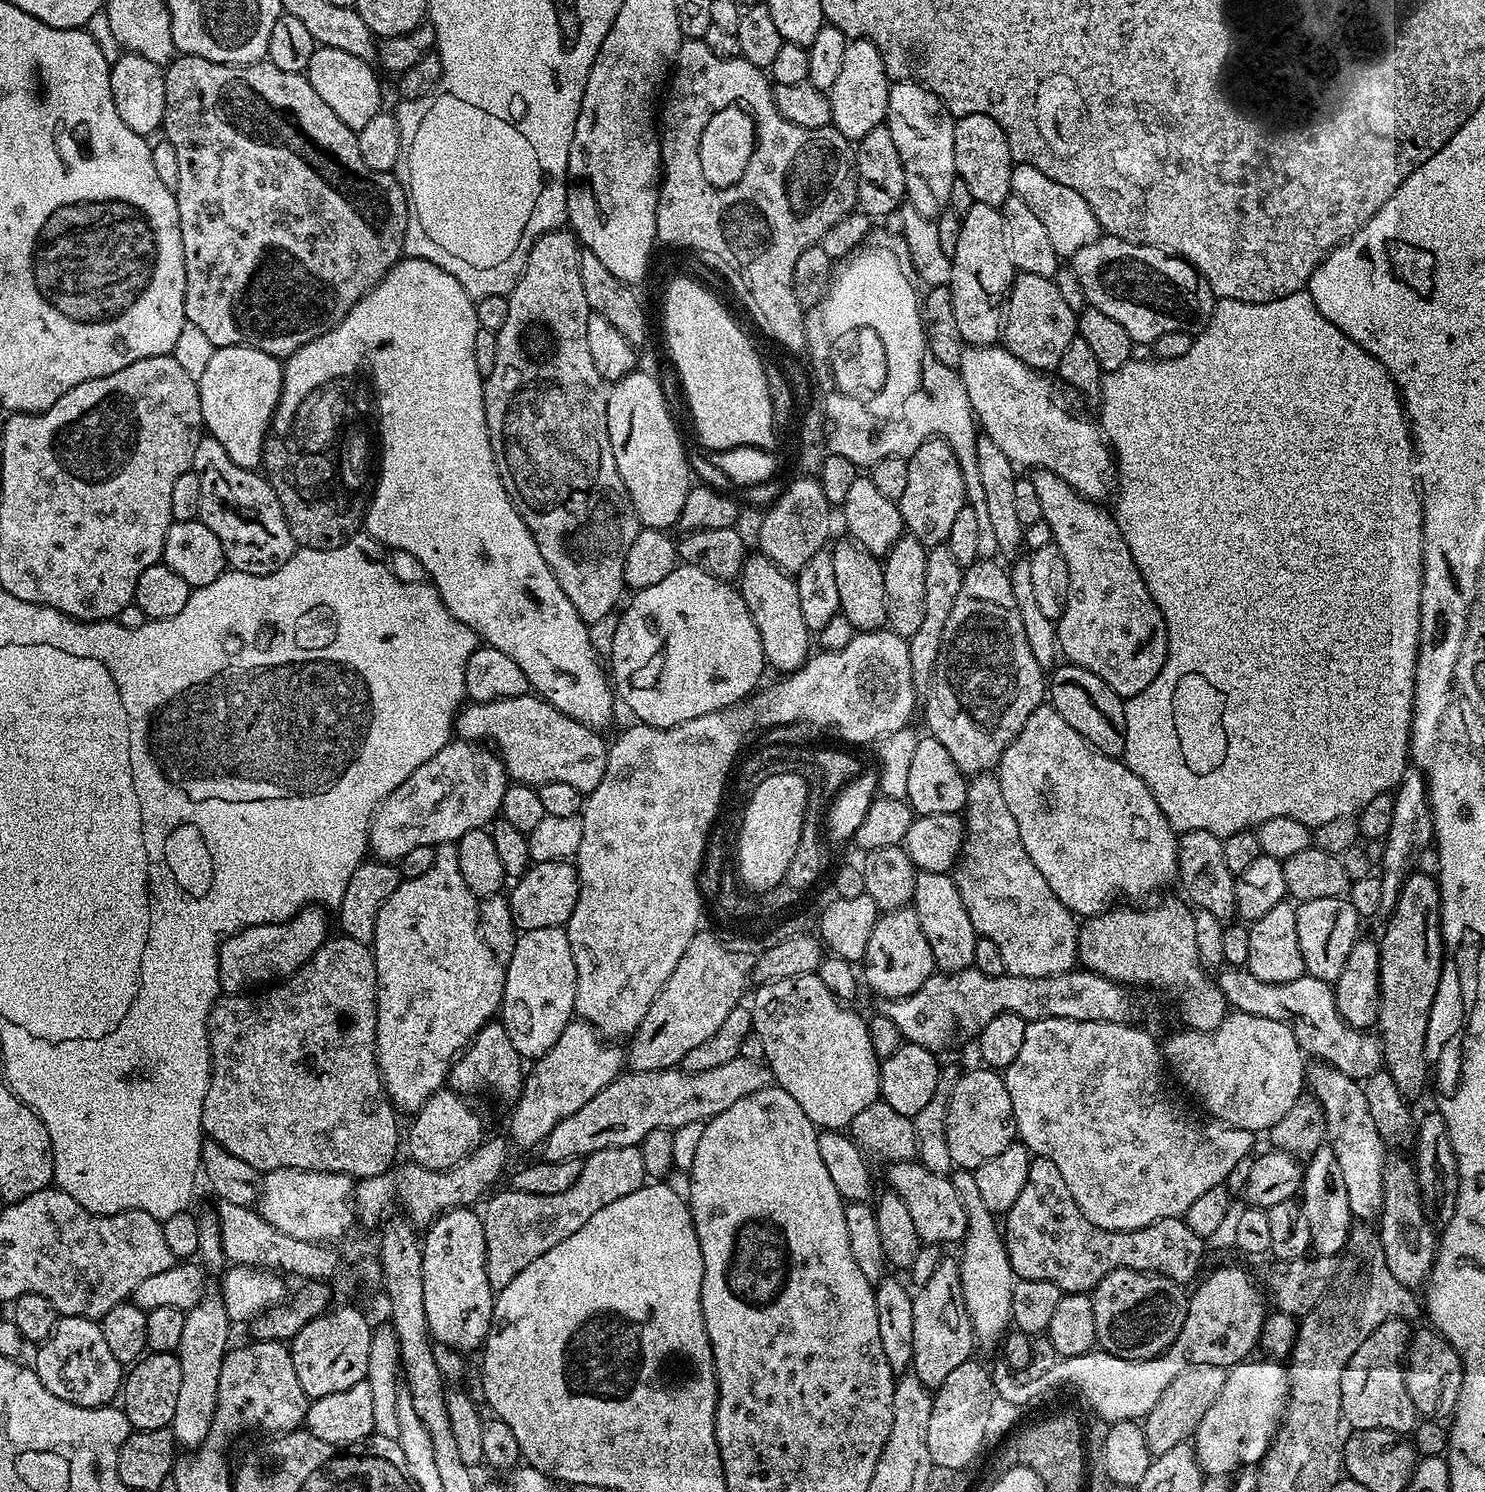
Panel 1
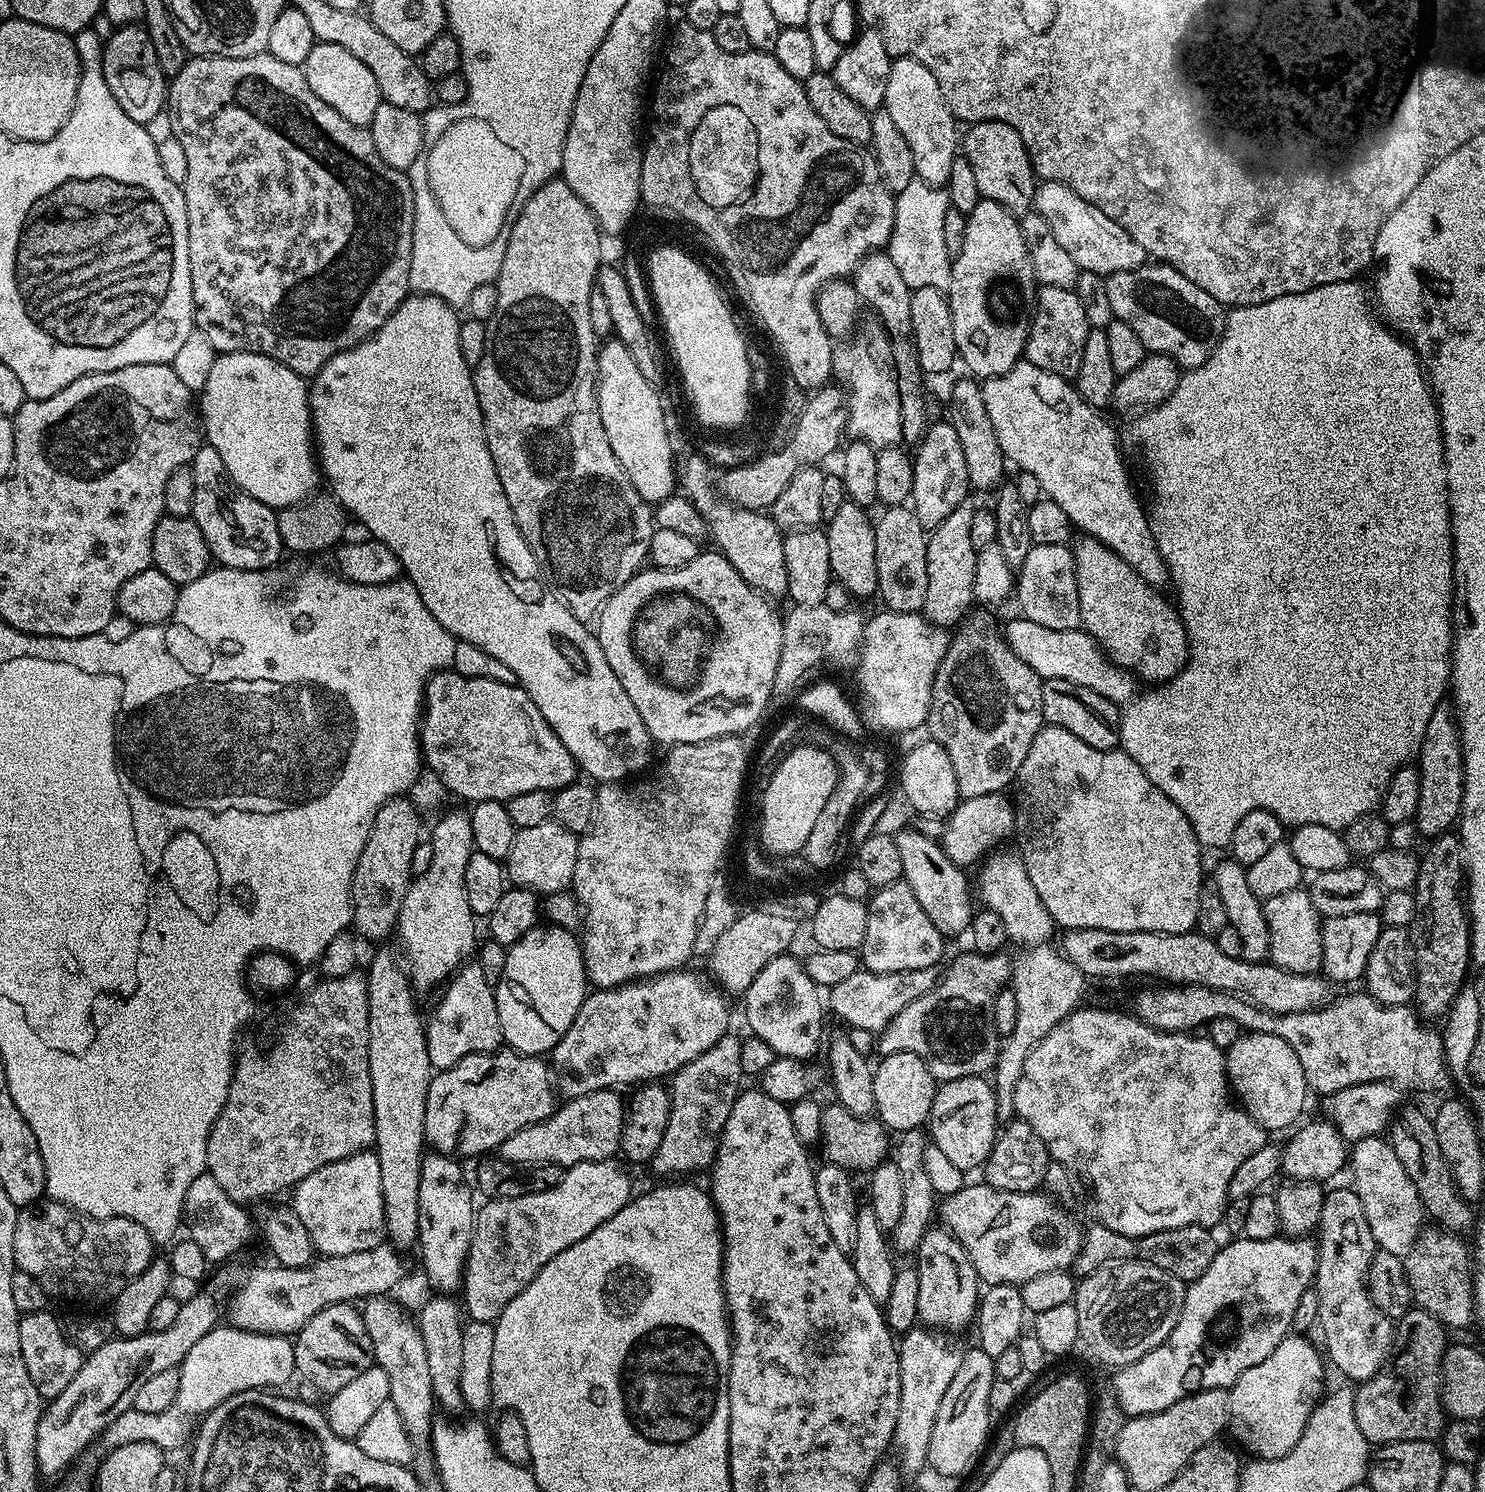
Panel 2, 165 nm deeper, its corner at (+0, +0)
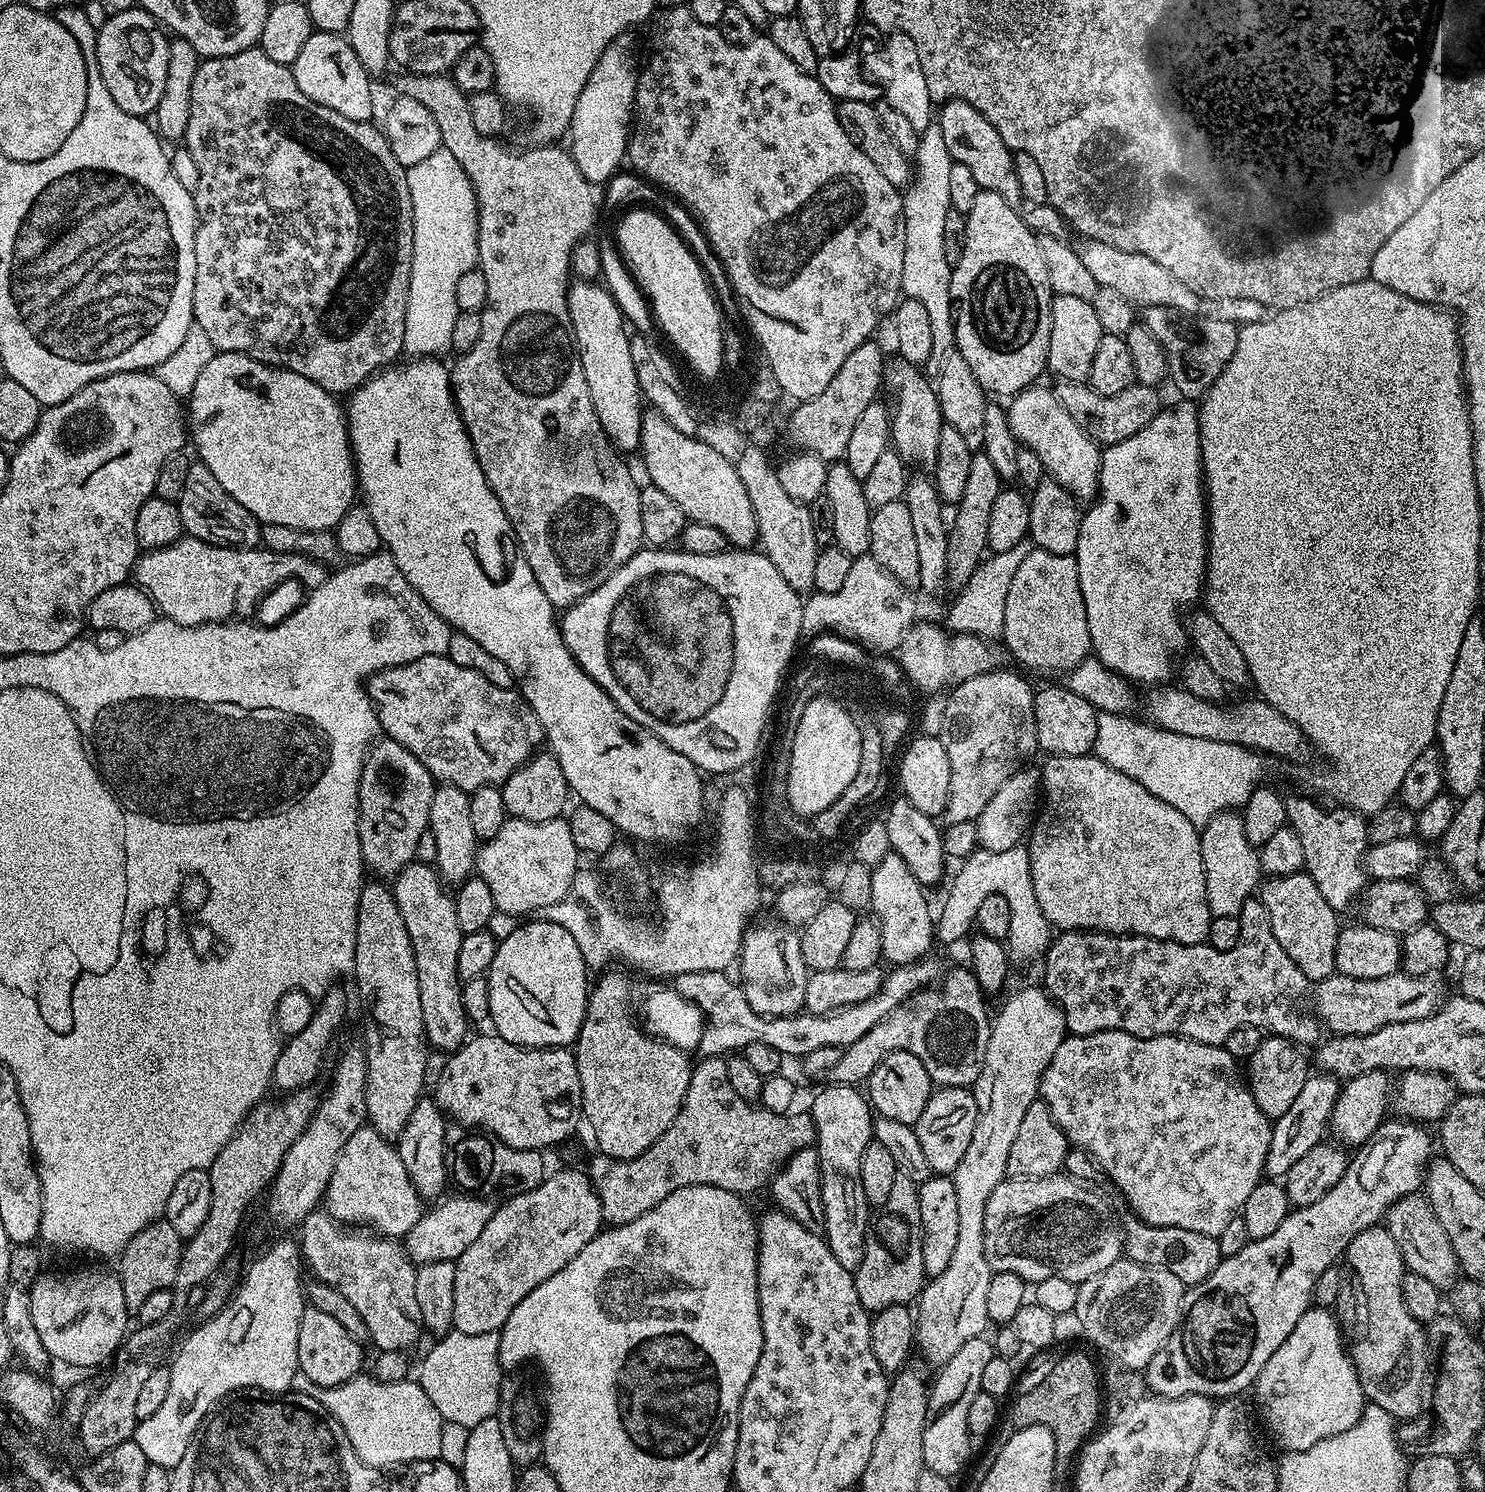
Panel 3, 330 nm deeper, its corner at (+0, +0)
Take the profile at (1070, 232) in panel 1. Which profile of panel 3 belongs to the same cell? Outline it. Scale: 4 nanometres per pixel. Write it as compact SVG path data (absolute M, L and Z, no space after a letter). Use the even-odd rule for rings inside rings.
M1085 239L1084 245L1079 245L1078 251L1086 270L1094 277L1096 285L1110 290L1118 290L1118 294L1123 294L1126 299L1131 300L1137 306L1149 308L1150 306L1166 306L1167 308L1177 308L1189 316L1209 316L1222 322L1230 322L1237 326L1253 324L1264 319L1266 309L1262 302L1253 302L1251 298L1206 298L1199 296L1190 286L1182 286L1154 258L1146 258L1142 254L1134 254L1126 250L1118 250L1114 246L1106 246L1097 240Z

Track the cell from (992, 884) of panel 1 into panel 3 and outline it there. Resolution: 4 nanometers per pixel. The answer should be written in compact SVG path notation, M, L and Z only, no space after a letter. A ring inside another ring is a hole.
M1043 987L1037 988L1020 988L1004 1005L1000 1008L1000 1013L995 1013L992 1020L992 1037L990 1038L990 1046L986 1046L986 1062L982 1074L978 1074L976 1083L971 1089L974 1098L978 1102L978 1122L974 1126L974 1130L970 1134L970 1146L966 1146L966 1154L962 1154L962 1162L958 1162L958 1166L950 1175L954 1182L954 1194L958 1194L958 1243L954 1245L954 1258L950 1258L950 1262L946 1266L946 1270L942 1270L942 1274L931 1277L920 1289L918 1299L914 1304L914 1315L916 1318L916 1343L915 1347L918 1352L921 1352L933 1366L939 1366L950 1362L950 1358L954 1358L954 1354L958 1354L958 1350L962 1350L962 1346L966 1346L966 1342L970 1342L975 1336L984 1336L987 1333L987 1328L990 1328L990 1321L986 1314L986 1294L990 1290L990 1278L993 1270L988 1264L986 1258L986 1246L984 1245L984 1223L986 1222L986 1202L990 1198L990 1194L994 1194L994 1186L998 1186L1008 1176L1008 1159L1010 1158L1010 1146L1014 1146L1014 1137L1018 1135L1018 1130L1022 1127L1022 1117L1026 1115L1026 1109L1037 1100L1040 1095L1040 1080L1044 1076L1046 1066L1050 1066L1050 1058L1054 1058L1054 1050L1058 1050L1058 1046L1062 1046L1066 1029L1064 1027L1064 1011L1060 1009L1055 1000L1048 995Z

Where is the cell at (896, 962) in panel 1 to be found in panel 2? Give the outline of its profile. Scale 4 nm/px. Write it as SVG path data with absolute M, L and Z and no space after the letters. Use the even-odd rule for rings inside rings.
M903 882L877 888L867 901L866 938L861 942L858 955L863 967L878 974L898 974L902 970L926 970L939 965L946 937L926 918L926 910L914 898L914 890Z

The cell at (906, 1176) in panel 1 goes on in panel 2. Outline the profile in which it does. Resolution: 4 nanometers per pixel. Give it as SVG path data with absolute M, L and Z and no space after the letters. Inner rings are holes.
M968 1182L957 1193L943 1197L939 1201L939 1223L958 1240L962 1250L966 1250L977 1277L985 1285L1014 1284L1019 1286L1030 1278L1035 1278L1037 1274L1046 1274L1046 1270L1055 1268L1068 1270L1073 1267L1071 1264L1077 1263L1082 1247L1082 1228L1076 1225L1075 1218L1066 1209L1056 1205L1059 1203L1055 1199L1040 1195L1039 1191L1011 1192L992 1188L983 1182L977 1182L977 1184Z

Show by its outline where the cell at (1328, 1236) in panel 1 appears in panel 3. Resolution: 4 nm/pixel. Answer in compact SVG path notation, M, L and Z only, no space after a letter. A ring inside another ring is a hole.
M1373 1226L1362 1230L1362 1234L1352 1239L1348 1249L1344 1251L1343 1259L1348 1260L1348 1268L1352 1271L1356 1284L1346 1282L1342 1286L1334 1305L1334 1315L1340 1321L1348 1354L1352 1357L1352 1365L1356 1367L1364 1395L1376 1408L1386 1410L1397 1421L1420 1420L1423 1412L1427 1413L1432 1406L1434 1360L1433 1357L1432 1360L1428 1357L1430 1337L1425 1325L1417 1322L1414 1314L1406 1310L1402 1294L1406 1269L1398 1250L1398 1242L1394 1242L1387 1227Z

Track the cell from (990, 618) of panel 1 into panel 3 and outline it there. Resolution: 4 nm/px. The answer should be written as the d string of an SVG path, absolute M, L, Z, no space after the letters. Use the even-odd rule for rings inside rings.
M993 670L972 676L968 680L963 680L961 684L955 685L955 687L947 693L945 717L942 720L942 730L939 734L942 746L946 746L946 758L950 758L950 798L946 802L946 810L942 817L945 825L957 824L958 822L970 822L971 820L976 821L982 814L982 810L987 809L986 802L990 802L990 798L996 793L998 786L1002 786L1006 782L1006 778L1010 778L1015 772L1020 771L1022 765L1027 761L1024 759L1026 759L1032 751L1037 751L1036 727L1034 726L1034 702L1032 701L1034 688L1031 688L1018 673L1004 671L1005 670Z

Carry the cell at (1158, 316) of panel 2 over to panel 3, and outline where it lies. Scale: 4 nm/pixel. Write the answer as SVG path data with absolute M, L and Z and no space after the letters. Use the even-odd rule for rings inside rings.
M1150 306L1142 312L1142 323L1162 342L1162 350L1168 359L1168 376L1184 398L1200 398L1209 386L1222 374L1226 362L1234 354L1238 342L1237 325L1222 322L1209 316L1189 316L1177 308Z

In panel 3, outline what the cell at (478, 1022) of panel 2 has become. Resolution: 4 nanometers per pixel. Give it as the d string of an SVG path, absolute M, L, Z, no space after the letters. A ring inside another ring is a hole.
M408 864L394 877L391 890L392 897L398 902L402 922L406 922L406 934L410 934L410 946L414 950L418 994L422 998L424 1039L433 1049L441 1048L444 1054L451 1053L465 1043L470 1027L460 993L462 981L458 974L458 950L464 933L458 926L455 899L431 864Z

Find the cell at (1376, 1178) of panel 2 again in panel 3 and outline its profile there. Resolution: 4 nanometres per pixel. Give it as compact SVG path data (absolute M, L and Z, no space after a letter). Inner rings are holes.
M1409 1194L1395 1200L1387 1210L1386 1227L1394 1242L1398 1242L1398 1250L1402 1254L1407 1271L1434 1282L1434 1286L1438 1289L1451 1289L1458 1279L1454 1246L1450 1246L1450 1238L1446 1238L1446 1230L1442 1230L1438 1218L1434 1218L1434 1210L1430 1210L1428 1201L1423 1195Z

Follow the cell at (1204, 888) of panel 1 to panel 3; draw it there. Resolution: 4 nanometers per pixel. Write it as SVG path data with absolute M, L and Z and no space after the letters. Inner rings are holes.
M1249 898L1242 906L1239 914L1240 918L1240 937L1238 942L1230 950L1219 952L1218 949L1211 946L1201 947L1199 950L1188 950L1183 956L1183 951L1172 950L1176 952L1160 952L1162 948L1161 941L1150 938L1149 936L1119 936L1117 932L1093 932L1091 930L1064 930L1059 933L1060 936L1051 941L1047 947L1044 962L1044 981L1043 987L1049 996L1055 1000L1057 1006L1064 1011L1064 1027L1073 1036L1089 1036L1102 1030L1122 1030L1126 1034L1134 1034L1138 1038L1154 1038L1155 1036L1184 1036L1187 1040L1202 1042L1203 1044L1223 1045L1238 1026L1254 1026L1271 1034L1277 1038L1291 1040L1293 1045L1305 1046L1312 1044L1316 1046L1321 1043L1322 1025L1315 1015L1300 1016L1300 1003L1304 1000L1304 995L1309 995L1310 982L1294 966L1294 958L1282 950L1282 945L1278 943L1278 938L1274 938L1274 930L1270 926L1270 914L1266 914L1266 906L1259 898Z

